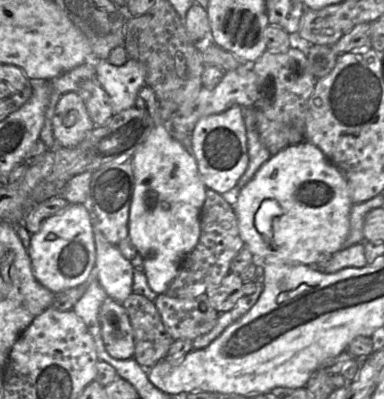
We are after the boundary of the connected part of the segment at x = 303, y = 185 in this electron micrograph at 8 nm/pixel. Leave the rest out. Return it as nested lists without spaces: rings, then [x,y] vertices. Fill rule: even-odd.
[[[302,141],[298,144],[290,145],[275,155],[271,155],[256,172],[254,177],[242,187],[236,196],[234,212],[237,216],[240,237],[255,258],[261,258],[265,263],[299,263],[304,265],[314,265],[321,254],[334,254],[343,248],[350,230],[350,211],[353,202],[350,196],[349,185],[341,171],[326,157],[326,155],[314,144]]]

